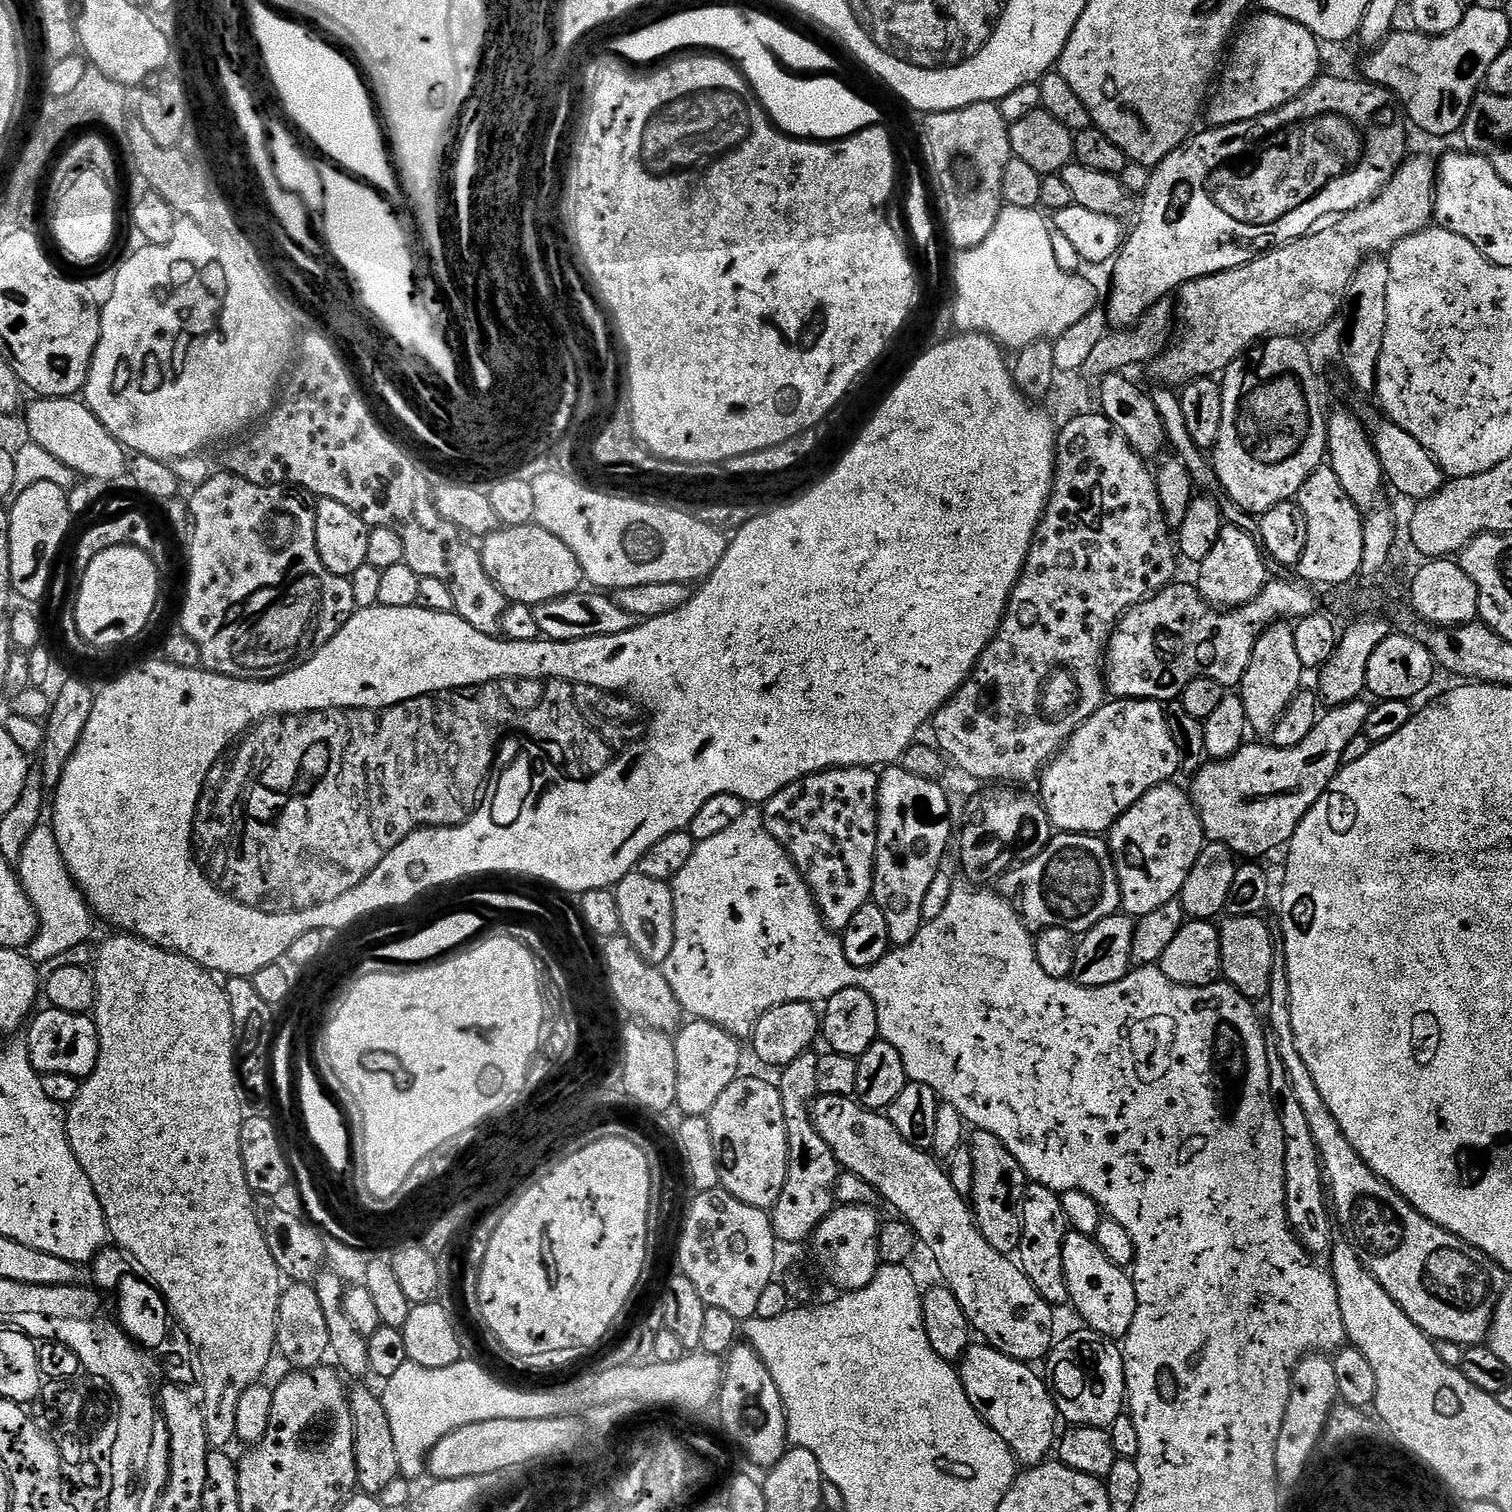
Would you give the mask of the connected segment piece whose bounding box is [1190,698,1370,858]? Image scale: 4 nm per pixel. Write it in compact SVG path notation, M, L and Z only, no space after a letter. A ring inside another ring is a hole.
M1361 698L1328 708L1298 746L1274 748L1264 742L1248 742L1224 760L1205 763L1191 777L1190 787L1192 805L1200 816L1205 837L1224 844L1240 858L1260 858L1256 856L1264 856L1275 848L1283 849L1302 818L1322 798L1340 771L1340 755L1350 738L1362 735L1370 707L1366 701Z

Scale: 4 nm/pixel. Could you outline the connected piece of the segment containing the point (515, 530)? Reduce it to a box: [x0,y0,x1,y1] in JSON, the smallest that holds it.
[478,522,584,606]

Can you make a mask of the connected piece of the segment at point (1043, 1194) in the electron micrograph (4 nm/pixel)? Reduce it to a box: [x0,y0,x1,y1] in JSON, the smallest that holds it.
[1018,1183,1069,1306]

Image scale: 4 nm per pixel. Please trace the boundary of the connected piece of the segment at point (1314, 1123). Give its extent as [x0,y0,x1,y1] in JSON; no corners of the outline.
[1266,954,1510,1346]

